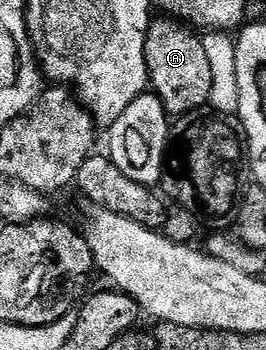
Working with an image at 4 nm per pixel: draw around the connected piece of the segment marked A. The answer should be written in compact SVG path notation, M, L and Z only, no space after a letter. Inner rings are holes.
M156 17L149 25L144 55L147 56L150 87L161 99L167 114L177 118L196 113L208 105L212 71L207 52L203 49L202 37L198 33L184 26L180 19Z

